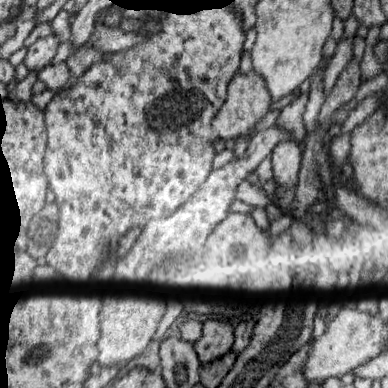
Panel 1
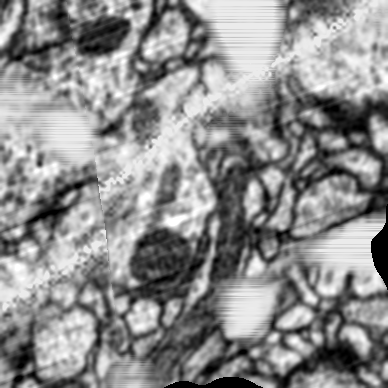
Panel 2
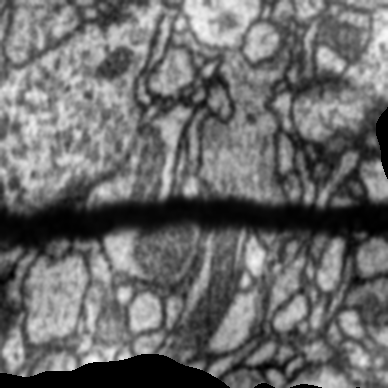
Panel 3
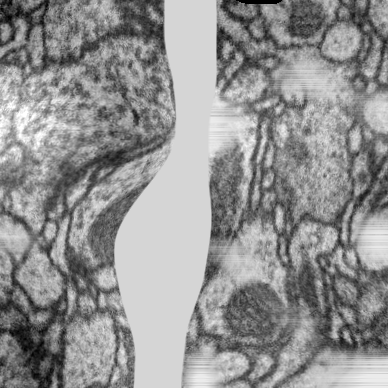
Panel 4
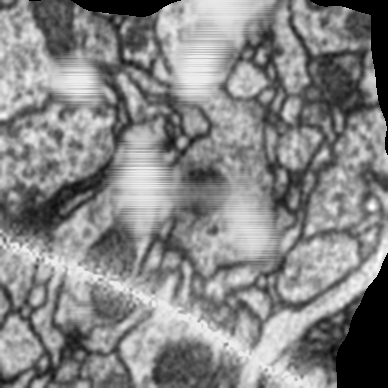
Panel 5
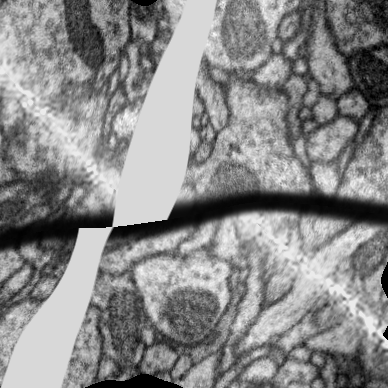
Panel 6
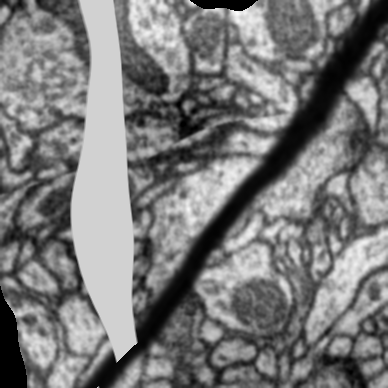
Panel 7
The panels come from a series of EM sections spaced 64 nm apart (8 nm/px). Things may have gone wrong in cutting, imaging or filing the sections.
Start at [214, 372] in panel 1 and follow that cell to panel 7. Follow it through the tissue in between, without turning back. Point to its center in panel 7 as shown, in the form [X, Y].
[243, 373]

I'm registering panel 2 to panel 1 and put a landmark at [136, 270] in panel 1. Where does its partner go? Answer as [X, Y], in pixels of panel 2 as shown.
[74, 229]

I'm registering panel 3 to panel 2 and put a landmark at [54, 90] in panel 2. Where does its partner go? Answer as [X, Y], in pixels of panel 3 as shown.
[54, 89]

